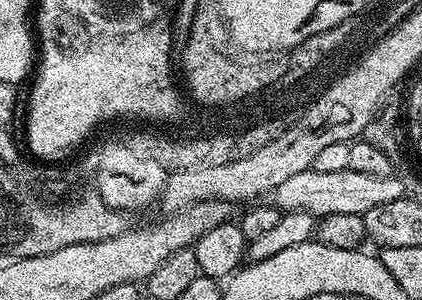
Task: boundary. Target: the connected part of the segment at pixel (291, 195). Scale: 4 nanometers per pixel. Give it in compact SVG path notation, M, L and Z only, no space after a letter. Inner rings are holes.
M310 167L294 178L286 178L282 186L270 193L271 203L284 212L309 212L317 218L330 214L358 214L374 210L386 202L405 199L404 184L399 175L379 176L378 174L360 174L358 170L338 170L335 174L322 174L322 170Z

